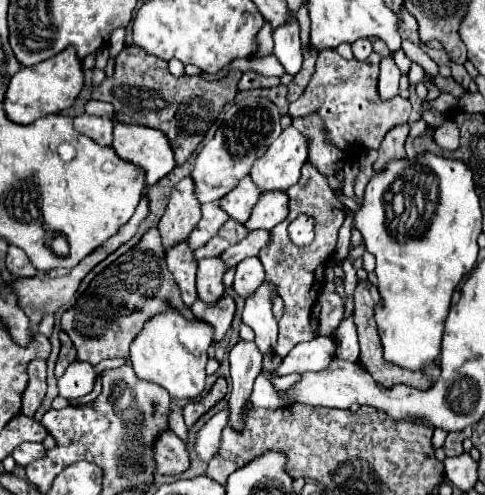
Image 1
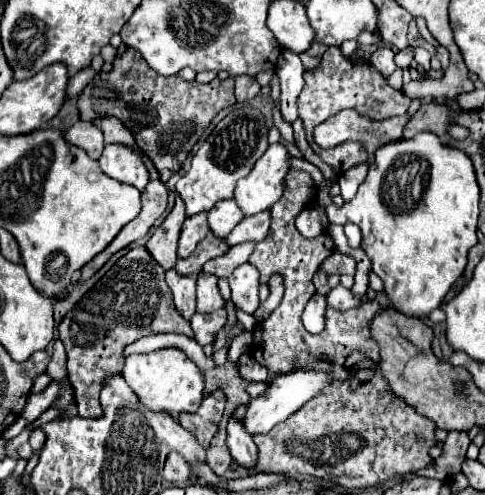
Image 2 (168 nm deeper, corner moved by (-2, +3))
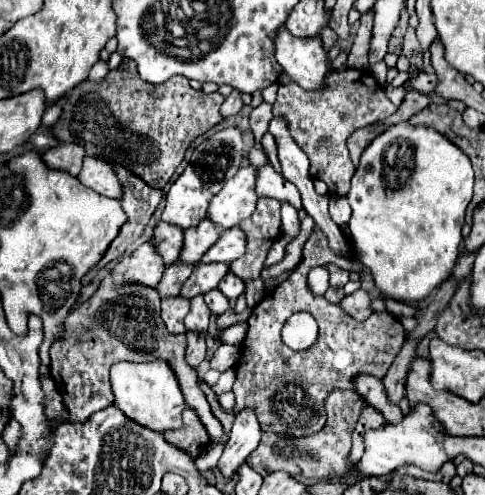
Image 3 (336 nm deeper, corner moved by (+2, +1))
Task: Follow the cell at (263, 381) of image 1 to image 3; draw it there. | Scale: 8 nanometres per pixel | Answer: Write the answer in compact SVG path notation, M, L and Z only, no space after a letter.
M214 443L204 448L197 457L196 466L200 472L216 467L225 447L225 443Z

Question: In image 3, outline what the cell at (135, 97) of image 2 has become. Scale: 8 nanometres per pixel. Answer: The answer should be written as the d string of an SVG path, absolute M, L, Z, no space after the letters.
M122 59L120 67L112 69L106 75L106 79L98 83L84 81L68 95L62 107L62 115L52 127L52 135L60 143L78 141L78 145L86 149L86 157L100 157L106 163L110 161L120 163L128 171L144 179L150 187L162 189L174 175L176 167L182 163L190 143L222 121L222 115L218 111L222 103L224 103L224 97L218 91L210 95L202 91L194 91L186 81L186 77L180 77L180 75L170 77L166 83L150 85L138 77L138 71L132 59Z

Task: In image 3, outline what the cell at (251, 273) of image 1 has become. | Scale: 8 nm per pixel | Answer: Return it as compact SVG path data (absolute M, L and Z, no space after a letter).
M226 273L226 277L220 281L218 289L228 297L228 299L238 299L244 293L244 283L240 277L234 273Z

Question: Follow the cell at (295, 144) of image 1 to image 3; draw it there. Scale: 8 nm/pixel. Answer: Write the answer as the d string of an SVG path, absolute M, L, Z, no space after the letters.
M250 165L242 167L218 195L210 199L206 217L220 229L232 229L246 217L250 217L256 209L256 193L254 193L254 181L256 181L256 169Z

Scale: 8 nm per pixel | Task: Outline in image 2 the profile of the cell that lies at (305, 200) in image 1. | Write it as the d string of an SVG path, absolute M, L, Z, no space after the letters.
M292 169L290 175L286 177L286 191L278 203L274 203L272 211L272 225L270 233L266 239L256 243L254 253L250 255L250 263L260 269L260 281L270 281L272 275L282 275L284 279L284 297L280 305L270 313L268 319L256 325L254 331L254 345L252 345L252 355L256 361L260 361L266 369L272 373L288 373L292 363L298 361L300 369L330 369L336 379L346 379L350 367L364 359L370 357L378 363L380 353L378 345L370 337L370 321L378 313L378 301L362 301L360 307L350 309L350 311L336 311L328 309L326 313L326 329L318 335L312 335L304 329L302 325L302 311L310 297L316 294L316 289L312 285L312 279L320 267L320 263L334 253L334 239L330 235L322 233L314 239L306 239L298 233L294 219L298 217L300 209L308 207L308 203L314 201L318 193L318 187L310 173L306 171L296 171Z

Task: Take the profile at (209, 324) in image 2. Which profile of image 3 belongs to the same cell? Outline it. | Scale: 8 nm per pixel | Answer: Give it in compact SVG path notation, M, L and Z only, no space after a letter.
M186 333L188 335L188 347L186 347L186 363L192 365L194 369L204 361L206 357L206 343L204 337L200 337L198 333Z

